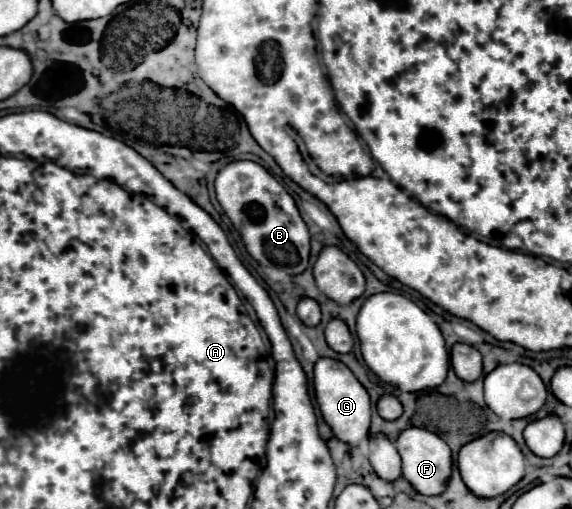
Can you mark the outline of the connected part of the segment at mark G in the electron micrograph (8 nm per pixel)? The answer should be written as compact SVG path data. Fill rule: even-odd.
M328 357L318 359L314 365L314 391L316 391L316 401L322 411L322 417L330 425L338 441L356 447L364 439L368 439L370 397L366 389L362 387L362 383L352 375L352 371L344 363L336 359L328 359Z

